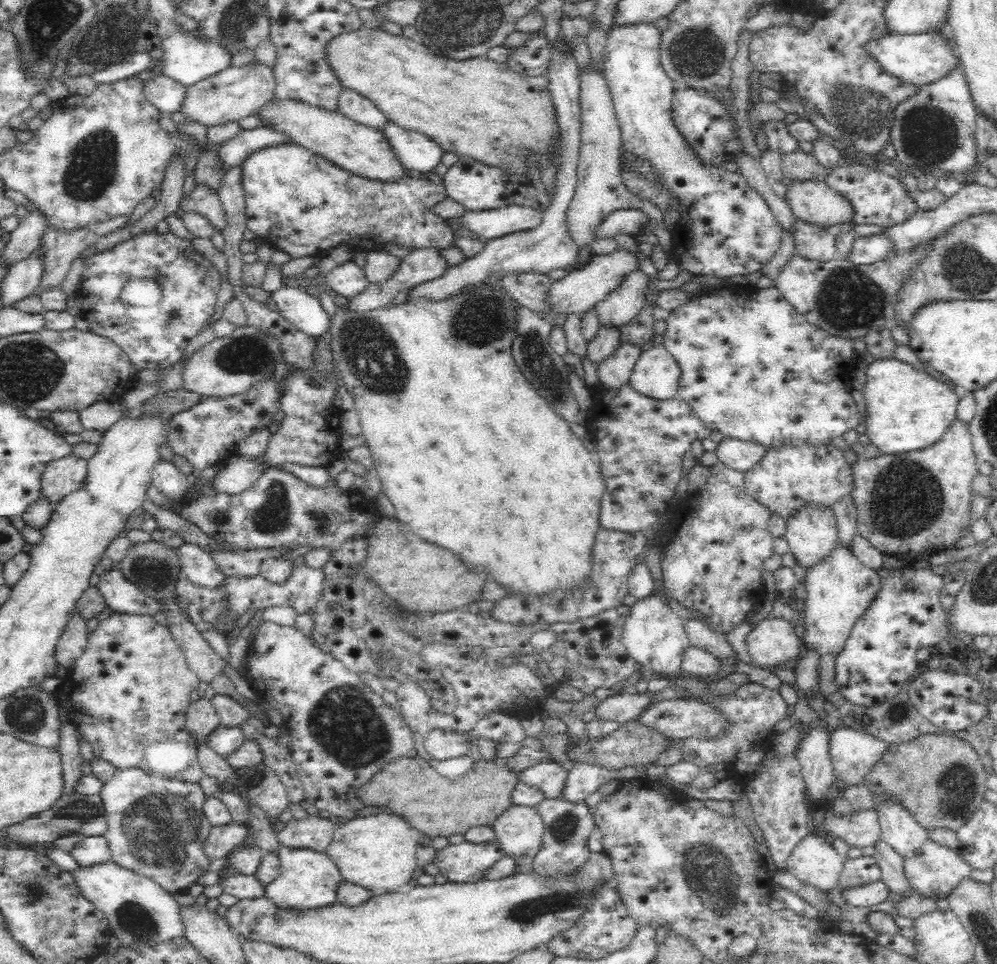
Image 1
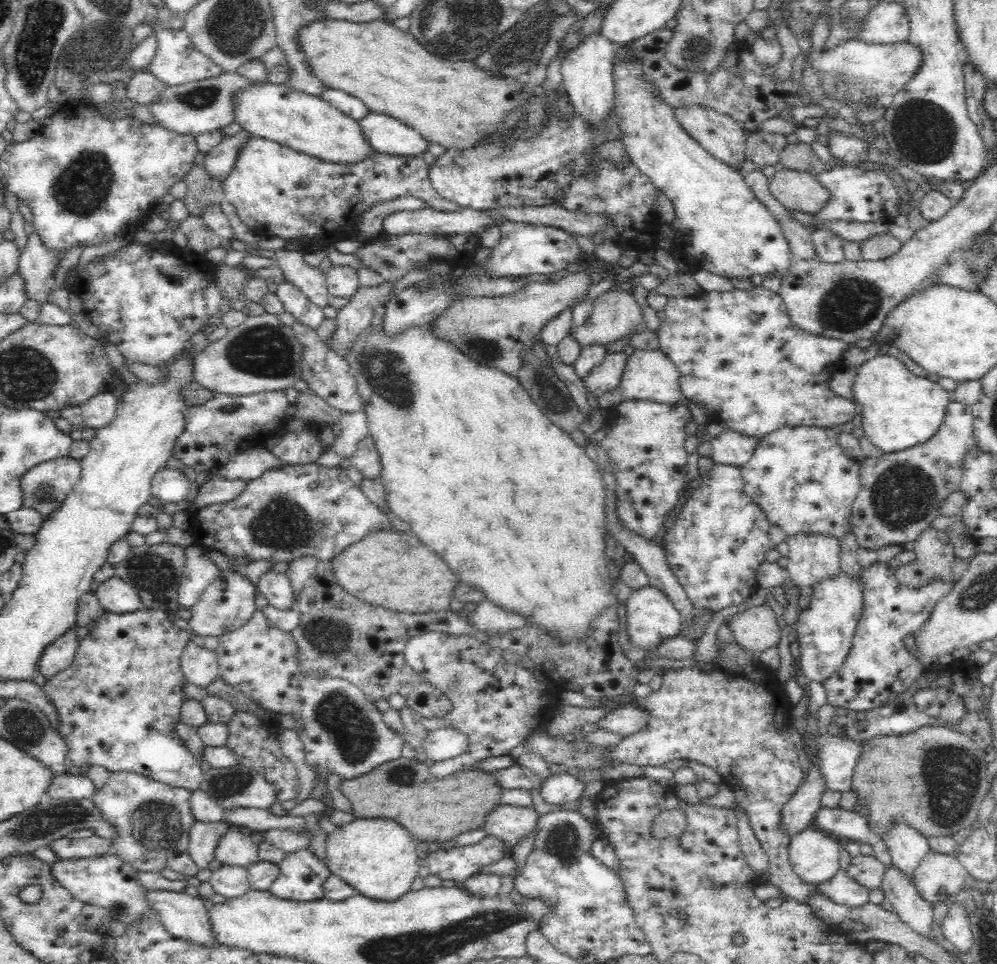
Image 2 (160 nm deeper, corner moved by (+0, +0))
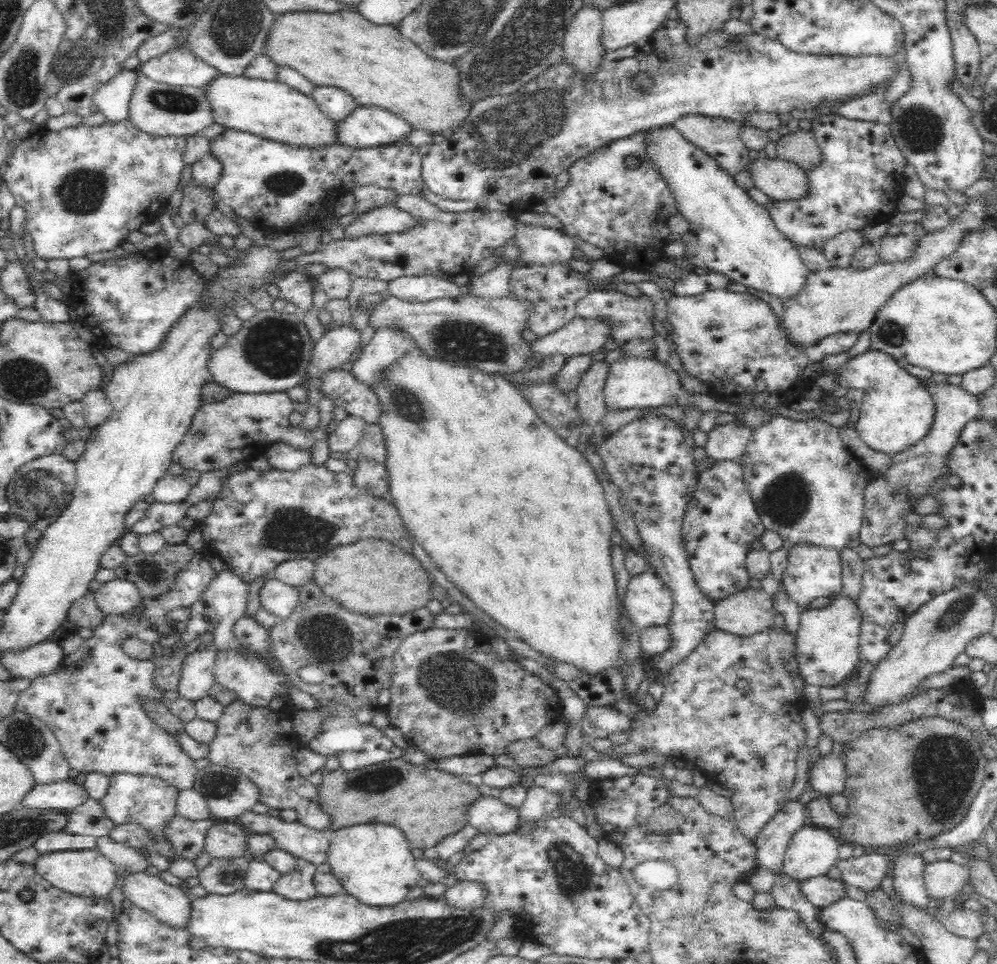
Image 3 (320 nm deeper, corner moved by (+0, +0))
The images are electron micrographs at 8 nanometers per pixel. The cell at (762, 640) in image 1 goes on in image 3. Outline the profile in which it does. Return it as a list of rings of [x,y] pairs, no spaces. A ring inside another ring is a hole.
[[[751,587],[714,603],[713,611],[716,629],[739,637],[750,637],[769,628],[776,615],[771,596]]]

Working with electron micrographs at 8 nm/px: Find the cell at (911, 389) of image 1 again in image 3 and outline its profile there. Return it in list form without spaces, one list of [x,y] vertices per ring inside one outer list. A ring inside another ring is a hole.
[[[869,350],[848,359],[838,371],[836,383],[849,389],[862,389],[866,393],[860,406],[856,431],[868,447],[894,456],[921,441],[933,425],[934,402],[925,384],[897,363],[890,354]]]

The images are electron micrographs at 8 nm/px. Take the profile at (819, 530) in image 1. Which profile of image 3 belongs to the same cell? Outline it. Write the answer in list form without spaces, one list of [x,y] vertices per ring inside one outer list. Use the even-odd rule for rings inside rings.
[[[798,543],[789,550],[788,563],[783,571],[781,582],[788,596],[802,610],[807,610],[812,601],[817,598],[831,597],[841,592],[841,556],[839,550],[814,546],[811,543]]]

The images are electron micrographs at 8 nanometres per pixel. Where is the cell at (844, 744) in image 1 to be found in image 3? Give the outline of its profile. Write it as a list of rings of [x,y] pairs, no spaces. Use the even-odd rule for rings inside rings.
[[[830,753],[810,765],[808,786],[822,796],[841,794],[845,787],[846,773],[841,755]]]

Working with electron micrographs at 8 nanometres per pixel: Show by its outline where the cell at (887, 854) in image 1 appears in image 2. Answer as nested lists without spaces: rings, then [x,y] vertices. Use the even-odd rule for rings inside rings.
[[[898,868],[885,870],[881,888],[884,898],[892,903],[893,911],[902,922],[919,936],[929,940],[932,936],[932,904],[924,900],[916,886]]]

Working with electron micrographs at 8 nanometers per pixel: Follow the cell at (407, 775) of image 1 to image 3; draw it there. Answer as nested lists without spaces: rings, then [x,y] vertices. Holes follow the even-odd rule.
[[[402,757],[353,771],[344,770],[342,767],[331,771],[324,770],[317,789],[321,810],[331,819],[330,833],[359,823],[385,823],[402,830],[411,848],[423,851],[434,847],[442,838],[455,834],[468,825],[466,814],[469,806],[482,797],[476,785],[459,775],[434,768],[433,760],[428,760],[424,765],[415,765]]]

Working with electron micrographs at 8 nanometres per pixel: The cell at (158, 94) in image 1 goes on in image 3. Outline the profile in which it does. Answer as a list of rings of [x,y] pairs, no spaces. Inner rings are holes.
[[[123,68],[94,92],[92,103],[97,112],[106,118],[106,122],[122,122],[129,118],[128,102],[134,90],[134,82],[136,70]]]

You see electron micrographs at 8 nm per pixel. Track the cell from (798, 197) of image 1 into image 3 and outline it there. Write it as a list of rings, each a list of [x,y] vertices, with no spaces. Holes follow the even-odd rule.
[[[777,156],[750,159],[746,171],[750,173],[753,186],[773,200],[797,200],[809,190],[806,171]]]

